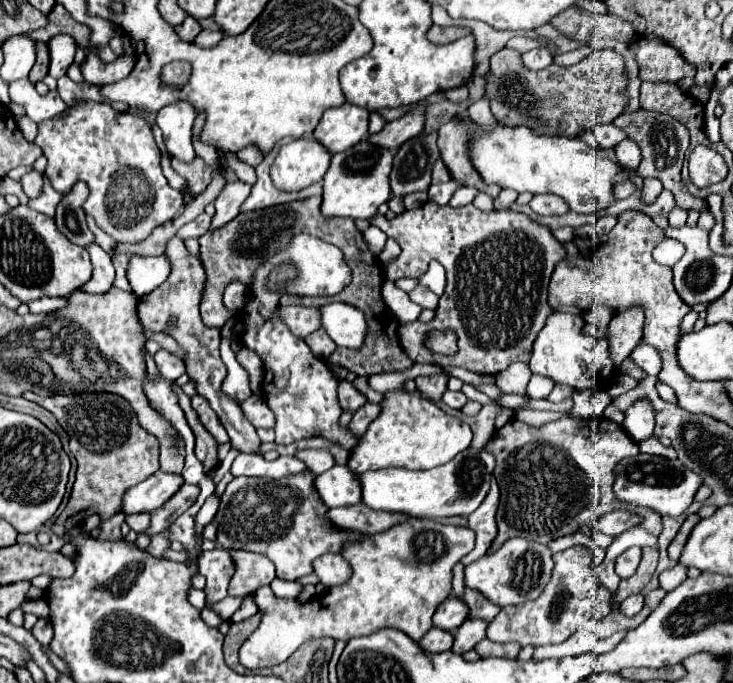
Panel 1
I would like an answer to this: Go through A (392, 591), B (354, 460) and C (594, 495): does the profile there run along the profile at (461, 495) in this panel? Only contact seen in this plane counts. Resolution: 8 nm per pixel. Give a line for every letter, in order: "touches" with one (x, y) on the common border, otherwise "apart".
A: touches (422, 517)
B: touches (413, 469)
C: touches (494, 459)

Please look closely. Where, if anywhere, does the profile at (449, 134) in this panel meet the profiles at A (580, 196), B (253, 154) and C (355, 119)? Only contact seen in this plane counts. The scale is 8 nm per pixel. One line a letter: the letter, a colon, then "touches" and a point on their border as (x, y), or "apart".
A: touches (472, 163)
B: apart
C: apart

